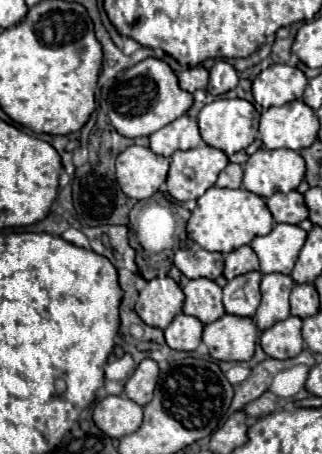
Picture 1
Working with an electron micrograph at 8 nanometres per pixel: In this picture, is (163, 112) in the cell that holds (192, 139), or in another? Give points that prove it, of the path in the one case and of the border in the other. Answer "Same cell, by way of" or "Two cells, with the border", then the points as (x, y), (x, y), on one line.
Two cells, with the border (148, 137), (187, 113)

